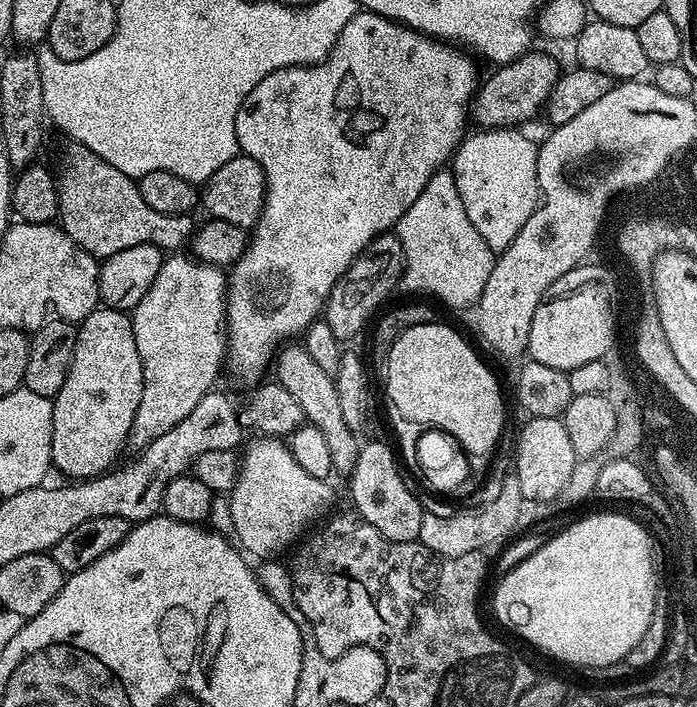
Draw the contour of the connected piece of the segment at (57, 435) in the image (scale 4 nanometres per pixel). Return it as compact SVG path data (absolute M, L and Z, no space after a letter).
M96 307L77 327L70 374L66 374L62 390L52 400L52 468L76 482L109 471L128 444L130 426L134 426L134 414L138 414L138 402L142 402L143 385L131 315L117 308Z

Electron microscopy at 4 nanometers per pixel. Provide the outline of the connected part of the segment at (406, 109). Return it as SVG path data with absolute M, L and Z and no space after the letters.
M357 10L354 18L350 18L350 22L346 22L346 26L342 26L342 34L338 34L338 42L334 42L334 46L328 51L328 56L320 64L309 64L298 68L276 68L270 74L266 74L266 78L262 78L262 82L258 82L258 86L254 86L254 90L250 90L250 94L246 94L246 98L242 102L242 106L236 115L236 137L240 143L240 152L243 155L254 158L254 162L258 162L258 166L262 166L262 174L264 175L264 205L260 211L260 216L255 224L250 229L248 237L248 247L236 263L231 265L230 271L227 273L228 278L228 311L226 313L226 364L230 369L233 368L236 372L241 372L244 376L260 376L264 371L269 371L270 365L273 363L274 357L278 351L279 342L288 342L293 338L299 337L310 325L317 320L323 313L325 304L328 303L328 295L332 287L338 282L338 278L344 271L351 266L358 258L358 254L364 249L367 244L374 239L375 236L383 236L391 233L399 224L402 214L406 214L406 210L410 210L410 206L414 206L414 202L418 198L418 194L422 194L422 190L426 188L426 182L430 182L430 178L434 173L441 171L451 161L455 151L460 146L461 140L466 135L464 123L469 123L470 109L474 103L474 97L478 87L478 76L476 80L476 64L477 61L465 49L459 46L453 46L451 43L443 40L433 40L430 36L424 36L420 32L415 32L413 28L408 28L404 24L399 24L396 20L386 18L382 14L374 14L373 12L366 12Z

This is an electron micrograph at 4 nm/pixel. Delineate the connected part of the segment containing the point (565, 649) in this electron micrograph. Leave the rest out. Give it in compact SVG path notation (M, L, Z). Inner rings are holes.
M596 512L593 516L584 516L577 524L569 523L563 528L554 539L546 542L546 546L536 548L523 561L516 563L514 570L503 573L499 577L500 585L496 588L496 593L492 596L492 608L496 611L497 621L503 624L516 624L520 628L521 641L536 640L536 650L541 653L549 652L556 660L565 660L568 664L581 664L584 668L604 668L607 664L616 664L627 661L630 650L646 634L646 610L652 605L652 575L648 569L648 549L645 543L645 536L641 536L639 519L631 520L628 516L623 516L620 512Z

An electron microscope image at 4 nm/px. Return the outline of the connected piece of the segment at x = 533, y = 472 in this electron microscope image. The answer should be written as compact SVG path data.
M531 417L529 424L520 432L516 440L516 468L514 474L518 478L518 486L525 501L556 500L566 482L570 482L570 474L574 474L578 458L574 454L574 445L566 435L566 426L560 418Z

